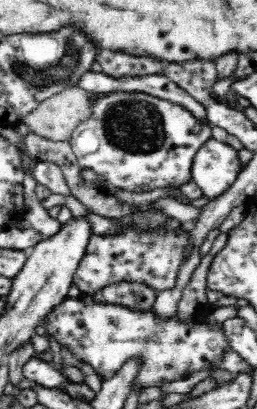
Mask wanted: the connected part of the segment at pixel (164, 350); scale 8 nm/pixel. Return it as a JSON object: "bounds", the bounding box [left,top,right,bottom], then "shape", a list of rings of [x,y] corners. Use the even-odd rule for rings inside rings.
{"bounds":[46,299,227,387],"shape":[[[85,299],[65,300],[46,320],[46,335],[55,337],[59,345],[65,345],[83,362],[86,362],[109,377],[113,371],[120,369],[125,357],[142,353],[143,371],[139,374],[139,383],[159,387],[164,382],[178,380],[187,368],[201,370],[215,355],[219,355],[227,342],[218,326],[195,325],[195,319],[181,324],[177,319],[169,323],[158,323],[153,313],[129,313],[119,307],[102,307]]]}

